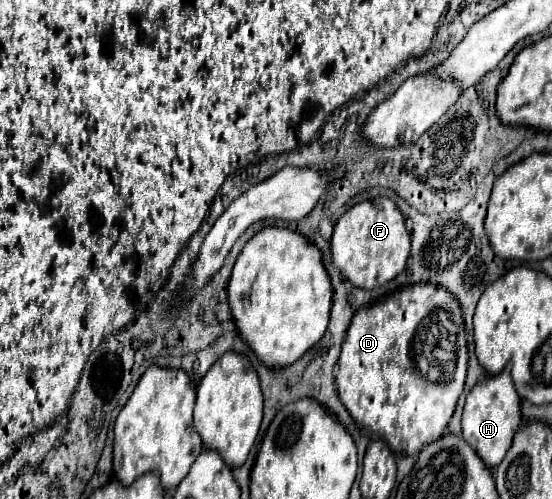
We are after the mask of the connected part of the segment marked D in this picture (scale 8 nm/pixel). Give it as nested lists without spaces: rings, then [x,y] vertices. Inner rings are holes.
[[[422,283],[416,289],[398,289],[372,303],[372,307],[360,307],[360,311],[356,311],[342,343],[336,387],[340,401],[358,425],[380,435],[396,455],[414,455],[424,445],[442,437],[464,391],[466,367],[468,347],[458,301],[446,291],[446,287]],[[420,367],[438,369],[438,379],[432,381],[430,373],[420,373]]]

